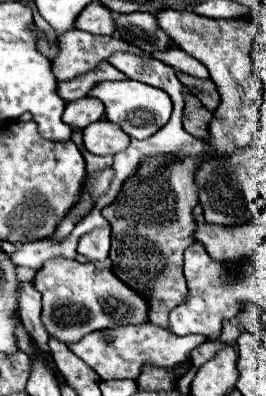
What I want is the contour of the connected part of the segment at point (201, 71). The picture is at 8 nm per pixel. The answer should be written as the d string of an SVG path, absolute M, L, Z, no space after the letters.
M176 46L170 48L170 50L166 50L166 52L158 52L158 54L154 54L154 58L162 60L162 62L166 62L168 66L178 68L178 70L190 74L190 76L198 76L198 78L208 78L208 76L210 76L208 68L206 68L200 60L192 58L190 54L182 52L182 48L176 48Z

